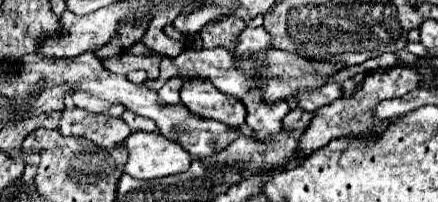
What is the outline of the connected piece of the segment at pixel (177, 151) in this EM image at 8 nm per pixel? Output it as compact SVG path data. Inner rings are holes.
M134 131L124 141L128 149L128 163L124 171L136 179L156 179L166 177L160 171L170 171L172 175L188 171L192 157L180 143L160 137L160 133Z

